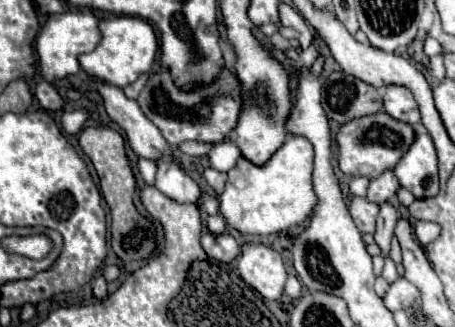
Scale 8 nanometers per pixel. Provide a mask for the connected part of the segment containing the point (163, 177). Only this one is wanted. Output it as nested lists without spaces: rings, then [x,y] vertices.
[[[162,159],[158,161],[156,173],[156,189],[170,197],[176,203],[192,203],[198,205],[200,187],[196,181],[180,167],[178,159]]]

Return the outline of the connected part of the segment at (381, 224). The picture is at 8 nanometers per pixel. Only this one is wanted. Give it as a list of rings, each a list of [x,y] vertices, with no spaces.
[[[382,203],[380,205],[380,215],[376,221],[376,233],[374,233],[374,241],[380,247],[380,255],[388,257],[390,255],[390,239],[394,235],[394,227],[396,227],[396,219],[398,213],[390,203]]]

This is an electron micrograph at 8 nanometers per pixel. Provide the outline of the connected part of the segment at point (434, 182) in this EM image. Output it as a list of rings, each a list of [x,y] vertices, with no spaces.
[[[418,127],[418,137],[394,167],[394,175],[416,199],[430,199],[438,195],[438,159],[426,129]]]

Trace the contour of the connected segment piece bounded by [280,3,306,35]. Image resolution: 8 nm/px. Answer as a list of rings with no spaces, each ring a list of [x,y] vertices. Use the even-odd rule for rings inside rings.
[[[280,5],[280,23],[284,25],[284,27],[292,27],[298,35],[302,33],[302,29],[304,29],[304,25],[306,25],[306,21],[304,21],[304,17],[294,9],[294,7],[288,7],[288,5]]]

